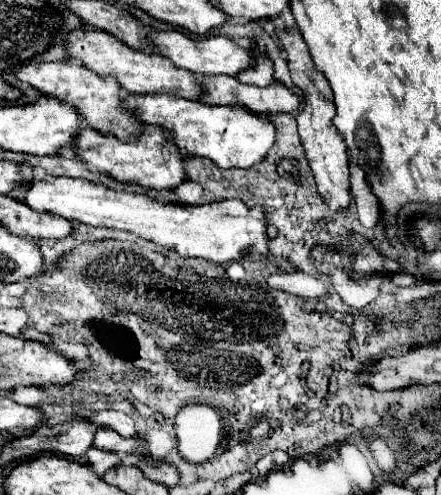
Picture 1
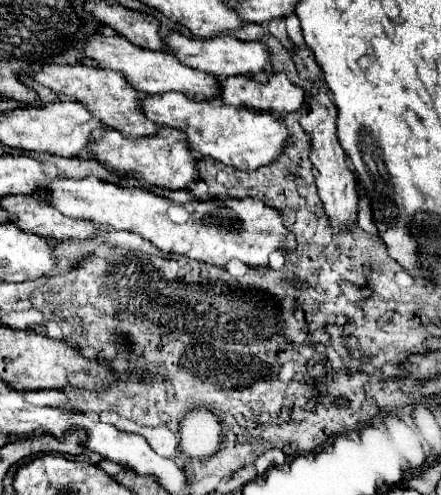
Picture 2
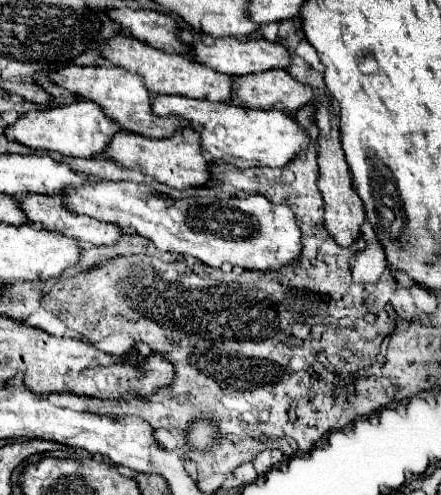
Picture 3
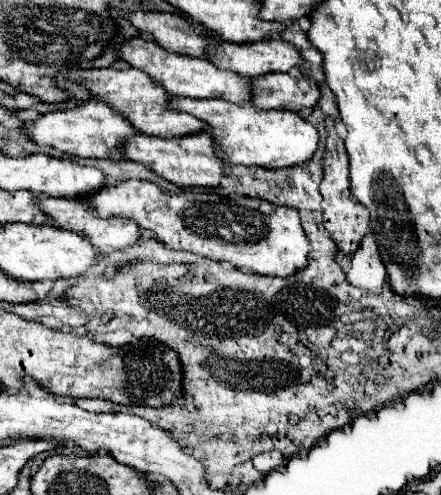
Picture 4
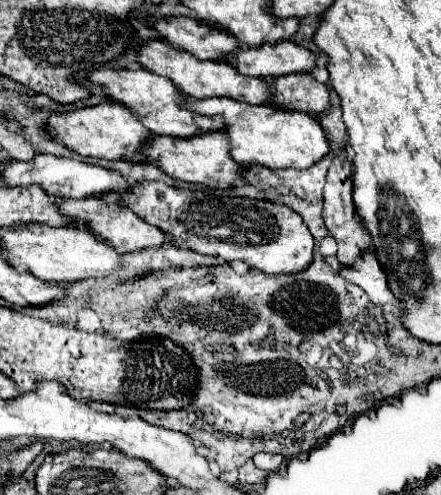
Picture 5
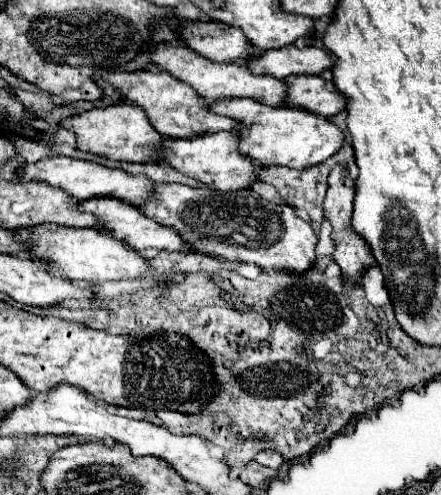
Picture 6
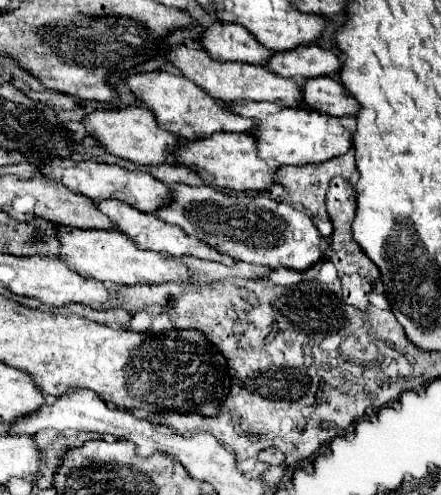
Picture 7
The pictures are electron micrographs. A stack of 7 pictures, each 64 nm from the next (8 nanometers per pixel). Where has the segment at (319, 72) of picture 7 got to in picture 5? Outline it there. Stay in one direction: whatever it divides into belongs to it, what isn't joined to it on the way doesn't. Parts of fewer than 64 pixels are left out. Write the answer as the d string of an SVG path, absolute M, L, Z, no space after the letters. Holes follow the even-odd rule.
M284 40L284 44L266 44L264 48L242 48L236 50L236 56L228 56L228 60L224 60L226 64L232 64L234 68L240 68L240 72L244 72L246 76L284 76L294 74L294 72L312 72L316 68L316 58L318 54L300 48L298 44Z

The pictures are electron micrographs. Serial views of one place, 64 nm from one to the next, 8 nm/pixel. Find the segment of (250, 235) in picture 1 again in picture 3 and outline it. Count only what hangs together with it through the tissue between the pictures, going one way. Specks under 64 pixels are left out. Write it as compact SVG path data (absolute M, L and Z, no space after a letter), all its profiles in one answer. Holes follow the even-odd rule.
M88 178L80 188L68 188L60 198L70 212L116 224L122 230L132 228L164 252L194 256L214 268L230 262L248 270L280 270L292 264L302 248L300 228L292 210L268 202L264 196L172 200L152 192L148 184Z

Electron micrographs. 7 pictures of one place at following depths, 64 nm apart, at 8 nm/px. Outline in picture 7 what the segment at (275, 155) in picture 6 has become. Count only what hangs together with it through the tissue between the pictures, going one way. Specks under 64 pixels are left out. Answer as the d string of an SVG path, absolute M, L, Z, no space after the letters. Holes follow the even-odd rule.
M236 100L226 106L230 112L240 114L244 118L258 120L256 130L252 136L258 142L258 156L262 160L274 160L280 166L304 166L304 164L316 164L330 160L334 156L340 156L350 150L352 146L352 132L346 130L338 118L306 110L306 108L280 108L280 104L272 102L254 102L254 100Z

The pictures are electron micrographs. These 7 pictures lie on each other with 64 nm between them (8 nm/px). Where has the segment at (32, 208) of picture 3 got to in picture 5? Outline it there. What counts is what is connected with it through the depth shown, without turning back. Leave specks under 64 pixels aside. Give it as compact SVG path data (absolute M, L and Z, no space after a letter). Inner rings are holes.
M96 196L84 198L84 200L56 198L56 208L60 208L64 212L64 216L72 216L72 220L80 220L80 226L84 224L84 228L92 228L92 232L96 232L96 236L100 236L100 240L104 240L106 244L112 244L112 248L116 248L118 252L134 252L134 250L154 248L154 246L168 242L168 238L162 230L146 224L136 214L132 214L128 208L120 208L118 204L104 204Z

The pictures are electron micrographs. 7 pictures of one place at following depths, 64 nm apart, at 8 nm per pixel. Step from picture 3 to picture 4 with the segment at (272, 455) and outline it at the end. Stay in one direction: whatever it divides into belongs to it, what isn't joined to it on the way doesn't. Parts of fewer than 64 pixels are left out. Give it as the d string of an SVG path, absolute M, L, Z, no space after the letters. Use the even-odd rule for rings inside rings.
M272 450L272 452L262 452L262 454L258 454L252 462L254 462L254 468L256 468L258 472L268 474L270 470L276 470L276 468L284 462L284 456L282 456L280 452Z

